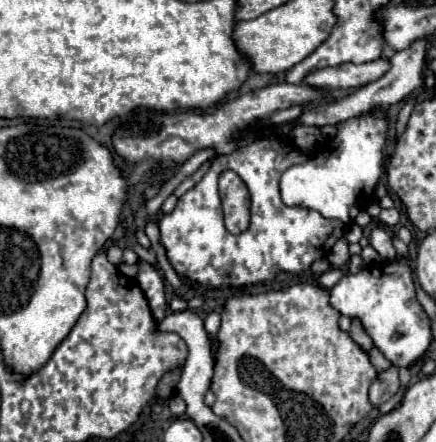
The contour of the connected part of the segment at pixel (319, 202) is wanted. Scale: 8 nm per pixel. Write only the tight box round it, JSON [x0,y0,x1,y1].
[279,107,389,223]

